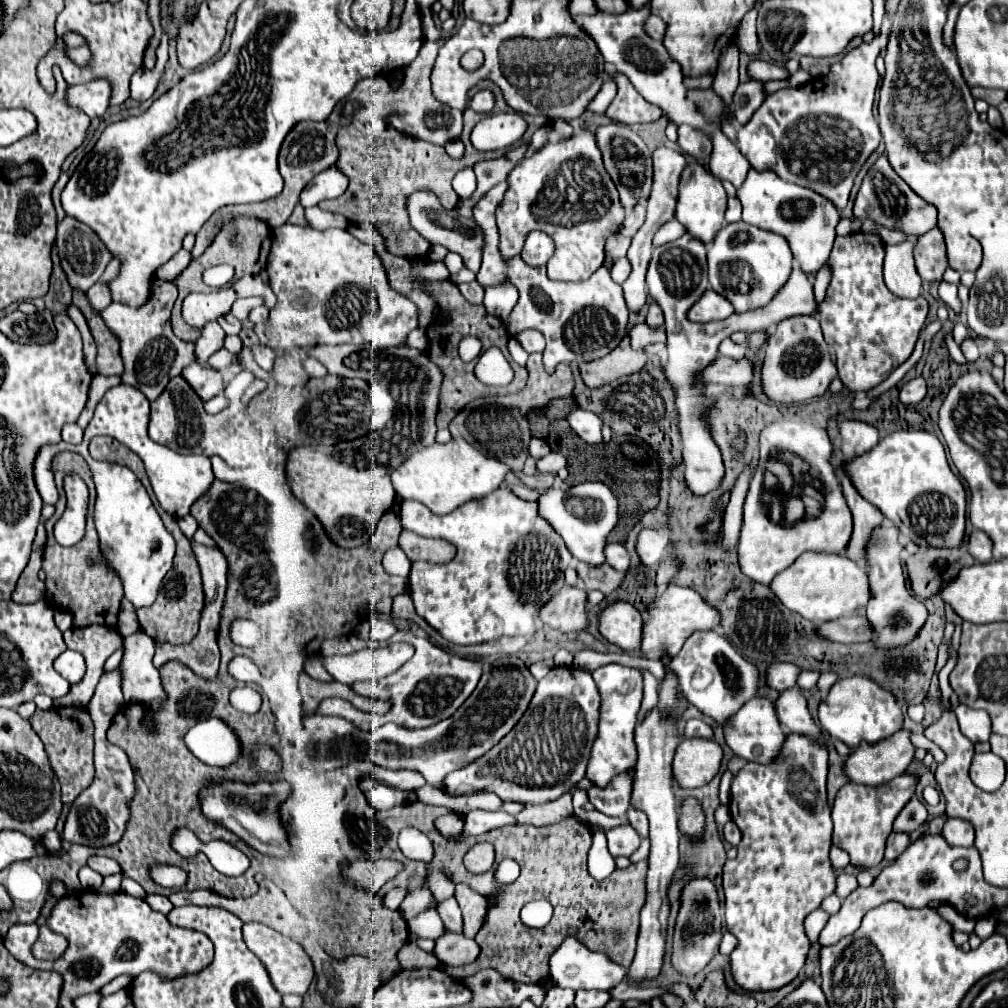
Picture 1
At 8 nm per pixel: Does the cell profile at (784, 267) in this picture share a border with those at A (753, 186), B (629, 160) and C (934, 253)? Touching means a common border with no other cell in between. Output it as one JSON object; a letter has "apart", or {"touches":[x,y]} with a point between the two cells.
{"A":{"touches":[773,232]},"B":"apart","C":"apart"}

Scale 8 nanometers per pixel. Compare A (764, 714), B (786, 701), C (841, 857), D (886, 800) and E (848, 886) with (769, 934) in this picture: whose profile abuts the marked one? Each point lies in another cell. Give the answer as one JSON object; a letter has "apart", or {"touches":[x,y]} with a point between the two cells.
{"A":{"touches":[773,760]},"B":{"touches":[804,735]},"C":{"touches":[829,859]},"D":{"touches":[832,825]},"E":{"touches":[834,882]}}

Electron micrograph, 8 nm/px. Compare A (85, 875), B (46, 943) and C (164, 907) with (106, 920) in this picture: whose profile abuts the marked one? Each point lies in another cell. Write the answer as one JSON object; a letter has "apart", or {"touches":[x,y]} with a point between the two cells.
{"A":{"touches":[90,888]},"B":{"touches":[37,939]},"C":{"touches":[153,909]}}

